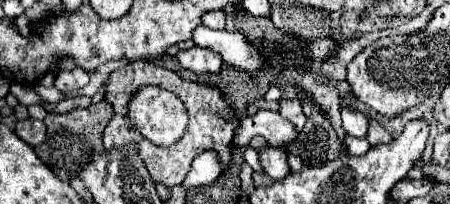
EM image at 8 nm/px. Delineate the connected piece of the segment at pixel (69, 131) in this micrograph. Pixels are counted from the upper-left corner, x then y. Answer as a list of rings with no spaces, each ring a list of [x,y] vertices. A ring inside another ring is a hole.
[[[100,100],[98,104],[90,104],[88,108],[76,108],[68,114],[48,114],[44,118],[44,124],[48,128],[46,142],[34,148],[34,152],[62,182],[70,182],[90,164],[94,154],[104,154],[102,132],[110,118],[112,106],[104,100]]]

